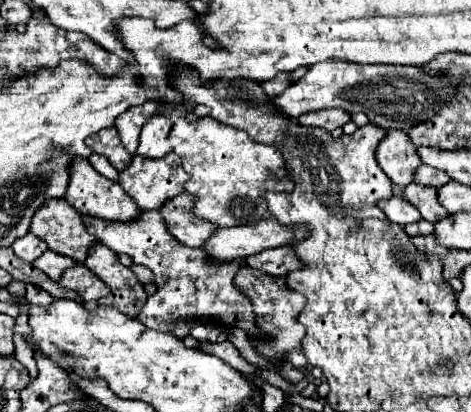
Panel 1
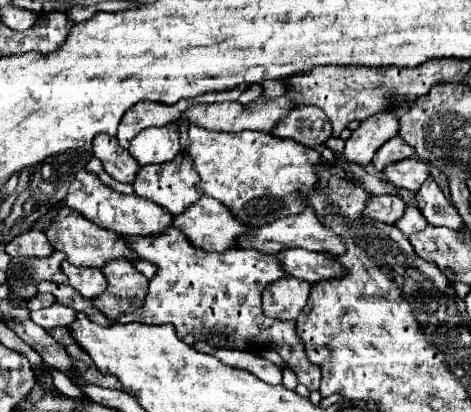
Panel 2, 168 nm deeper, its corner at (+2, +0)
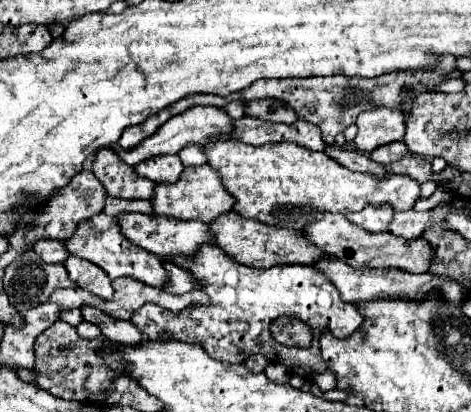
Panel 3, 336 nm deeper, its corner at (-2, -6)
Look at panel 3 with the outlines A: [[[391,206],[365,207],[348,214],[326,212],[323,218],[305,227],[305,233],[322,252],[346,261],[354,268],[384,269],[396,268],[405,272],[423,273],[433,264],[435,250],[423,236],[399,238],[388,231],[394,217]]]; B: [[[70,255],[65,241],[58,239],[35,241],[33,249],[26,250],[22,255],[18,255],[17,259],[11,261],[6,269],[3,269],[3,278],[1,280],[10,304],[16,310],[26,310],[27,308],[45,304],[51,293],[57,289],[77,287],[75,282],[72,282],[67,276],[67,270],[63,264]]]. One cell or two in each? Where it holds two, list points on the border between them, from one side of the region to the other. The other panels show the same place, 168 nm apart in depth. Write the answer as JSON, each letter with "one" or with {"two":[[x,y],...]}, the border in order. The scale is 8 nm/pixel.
{"A":{"two":[[345,215],[349,221],[369,231],[387,231]]},"B":{"two":[[32,249],[47,263],[62,263]]}}

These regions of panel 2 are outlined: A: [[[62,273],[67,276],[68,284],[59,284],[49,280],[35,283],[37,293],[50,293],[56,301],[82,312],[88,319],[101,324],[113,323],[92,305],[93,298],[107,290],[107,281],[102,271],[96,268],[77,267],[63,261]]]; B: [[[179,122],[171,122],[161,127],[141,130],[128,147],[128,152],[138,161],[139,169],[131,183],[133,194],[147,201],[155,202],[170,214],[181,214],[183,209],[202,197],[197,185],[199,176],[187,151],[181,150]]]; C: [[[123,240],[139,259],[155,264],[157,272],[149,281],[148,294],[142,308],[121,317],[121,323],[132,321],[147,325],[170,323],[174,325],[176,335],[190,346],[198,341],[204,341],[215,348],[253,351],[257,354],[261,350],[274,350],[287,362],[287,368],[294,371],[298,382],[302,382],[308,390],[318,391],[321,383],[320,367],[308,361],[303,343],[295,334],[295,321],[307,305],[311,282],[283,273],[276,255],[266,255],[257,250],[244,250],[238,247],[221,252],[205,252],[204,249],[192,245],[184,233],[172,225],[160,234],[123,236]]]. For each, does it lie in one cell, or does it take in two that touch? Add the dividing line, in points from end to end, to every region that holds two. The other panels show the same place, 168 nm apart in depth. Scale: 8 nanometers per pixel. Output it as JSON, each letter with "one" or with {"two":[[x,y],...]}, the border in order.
{"A":{"two":[[68,284],[84,297],[91,300]]},"B":{"two":[[181,151],[168,161],[150,163],[139,167]]},"C":{"two":[[287,276],[278,277],[263,288],[261,306],[263,313],[270,318],[295,320]]}}

